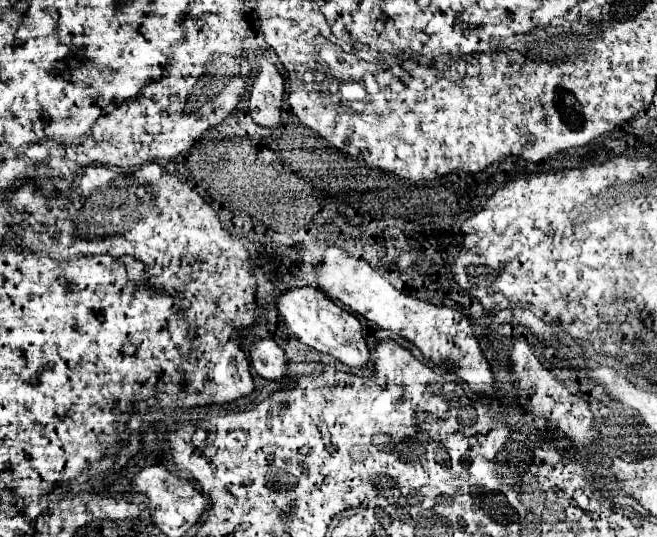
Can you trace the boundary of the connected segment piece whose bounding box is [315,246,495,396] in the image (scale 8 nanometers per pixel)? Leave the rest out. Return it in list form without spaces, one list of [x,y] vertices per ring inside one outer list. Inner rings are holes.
[[[329,246],[323,254],[323,260],[315,266],[317,284],[323,290],[323,294],[329,300],[343,302],[351,310],[359,312],[367,320],[375,322],[379,328],[387,328],[397,332],[399,336],[413,342],[417,348],[421,348],[423,356],[435,364],[453,364],[459,378],[469,384],[473,392],[479,392],[483,396],[495,396],[493,390],[493,374],[487,364],[487,360],[481,354],[479,342],[473,334],[469,318],[453,308],[445,306],[433,306],[423,300],[415,300],[411,296],[401,294],[395,290],[389,280],[369,266],[369,262],[349,256],[339,246]]]

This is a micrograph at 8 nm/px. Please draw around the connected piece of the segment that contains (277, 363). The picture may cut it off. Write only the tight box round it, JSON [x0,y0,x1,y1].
[249,338,287,380]

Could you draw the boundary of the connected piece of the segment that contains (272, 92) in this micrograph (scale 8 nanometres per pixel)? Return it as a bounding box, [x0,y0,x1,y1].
[249,50,283,128]

